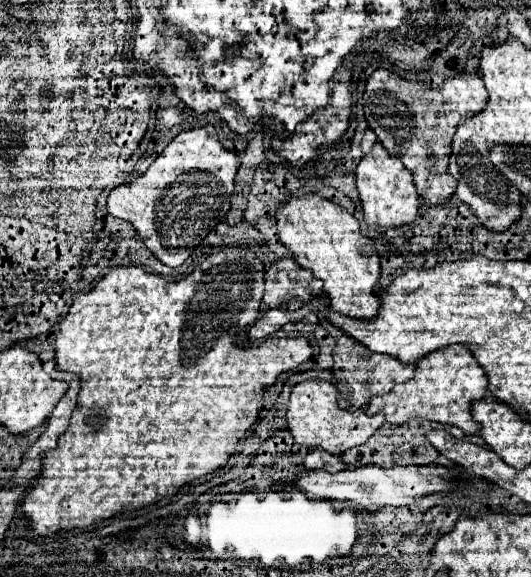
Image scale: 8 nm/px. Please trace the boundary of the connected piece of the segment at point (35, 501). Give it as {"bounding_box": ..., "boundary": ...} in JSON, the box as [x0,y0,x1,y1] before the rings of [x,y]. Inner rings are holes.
{"bounding_box":[23,246,313,536],"boundary":[[[225,246],[225,258],[217,264],[211,264],[207,270],[193,270],[187,278],[179,282],[169,282],[159,274],[149,274],[139,266],[117,266],[109,274],[105,274],[91,292],[79,294],[67,316],[61,320],[59,336],[55,342],[55,360],[59,370],[71,370],[81,378],[81,392],[77,398],[77,408],[71,414],[71,422],[67,432],[59,436],[59,444],[55,450],[47,450],[43,454],[43,470],[35,486],[25,494],[23,512],[31,520],[31,526],[37,534],[47,536],[57,530],[73,530],[95,524],[97,520],[111,518],[129,508],[141,508],[151,502],[157,502],[157,496],[175,494],[183,484],[197,480],[221,466],[227,464],[227,458],[235,452],[237,442],[245,436],[245,432],[253,426],[259,416],[259,408],[263,406],[263,392],[277,380],[281,372],[289,372],[297,368],[301,362],[313,356],[313,346],[305,336],[299,338],[267,338],[255,346],[239,346],[237,336],[247,330],[247,312],[249,308],[259,308],[265,286],[265,266],[259,258],[253,258],[253,252],[245,246]]]}

